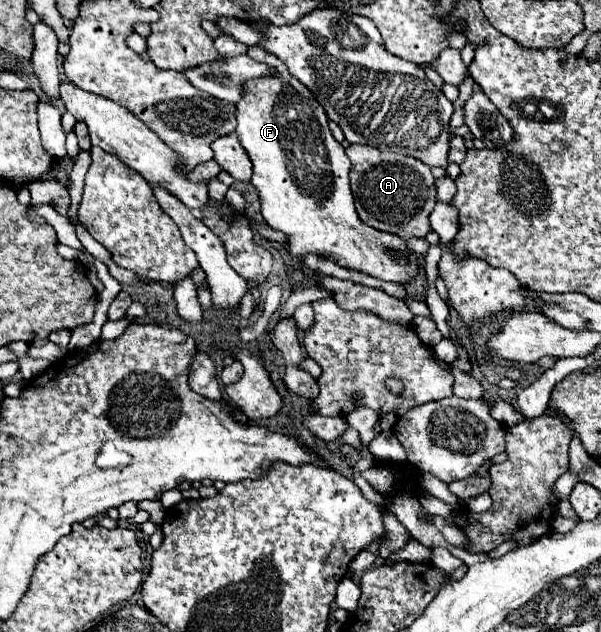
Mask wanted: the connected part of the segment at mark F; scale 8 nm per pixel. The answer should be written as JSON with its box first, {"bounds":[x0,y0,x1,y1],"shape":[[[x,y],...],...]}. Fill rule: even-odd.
{"bounds":[236,46,422,286],"shape":[[[250,46],[248,56],[280,72],[276,78],[258,78],[244,84],[246,96],[236,106],[236,134],[254,164],[250,182],[258,190],[260,212],[266,224],[286,238],[284,248],[290,256],[290,280],[296,286],[306,286],[310,280],[310,270],[302,262],[306,254],[402,286],[414,280],[422,266],[420,256],[408,248],[406,240],[364,224],[356,214],[348,178],[350,160],[342,144],[334,140],[328,128],[328,116],[314,94],[292,78],[282,68],[282,62],[266,54],[266,50]]]}

